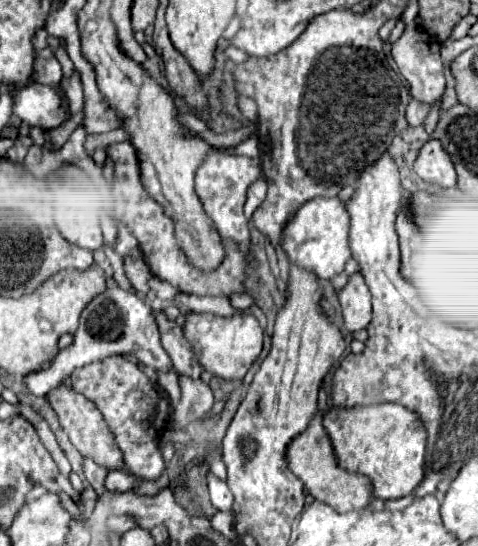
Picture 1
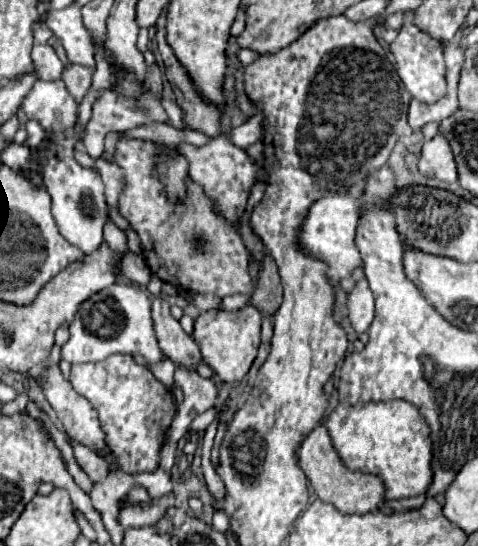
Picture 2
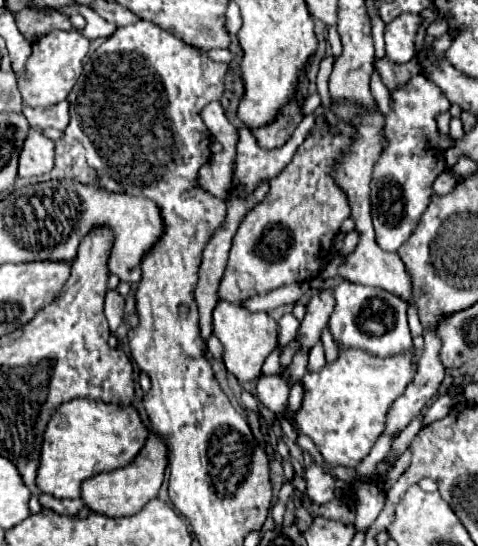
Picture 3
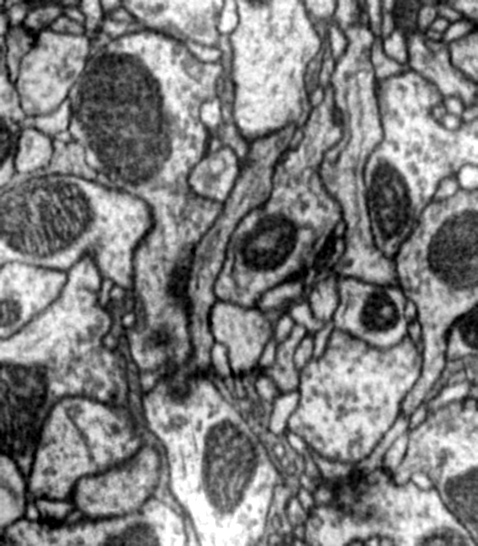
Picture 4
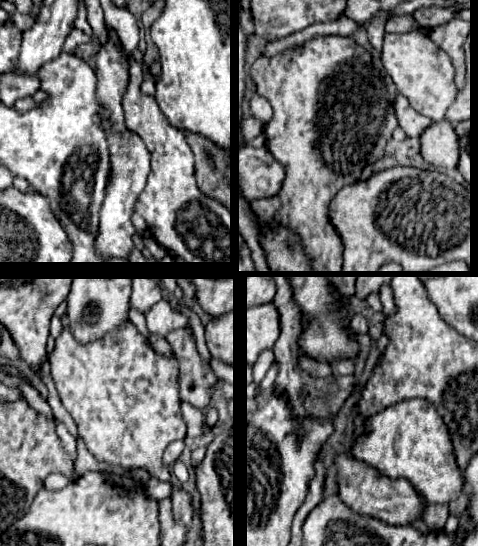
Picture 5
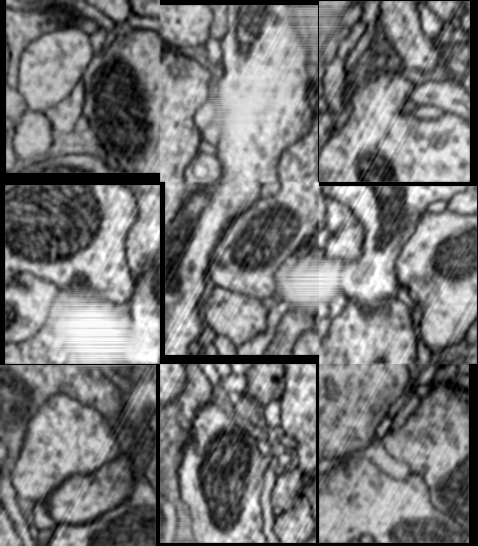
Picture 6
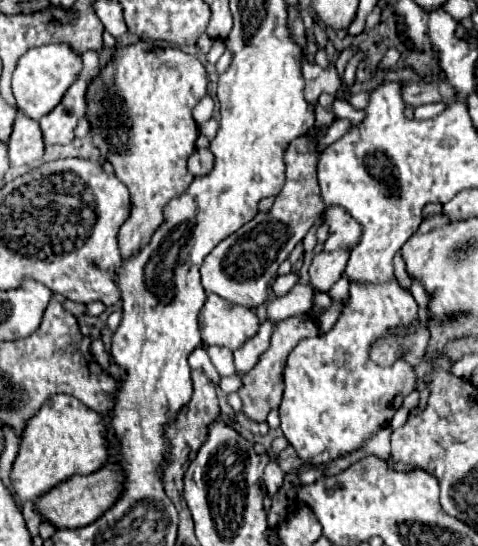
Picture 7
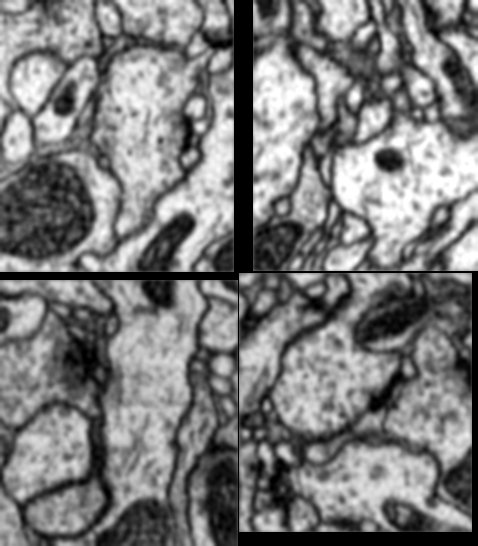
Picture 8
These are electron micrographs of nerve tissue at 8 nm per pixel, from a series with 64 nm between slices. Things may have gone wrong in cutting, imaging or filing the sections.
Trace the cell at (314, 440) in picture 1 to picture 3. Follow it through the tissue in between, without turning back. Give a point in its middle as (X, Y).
(121, 493)

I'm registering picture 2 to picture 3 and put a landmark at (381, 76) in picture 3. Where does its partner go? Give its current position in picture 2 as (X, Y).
(96, 76)

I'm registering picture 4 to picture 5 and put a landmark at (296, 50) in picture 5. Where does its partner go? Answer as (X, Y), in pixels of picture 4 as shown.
(173, 53)

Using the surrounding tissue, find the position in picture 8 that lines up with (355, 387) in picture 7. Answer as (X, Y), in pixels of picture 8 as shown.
(348, 372)

